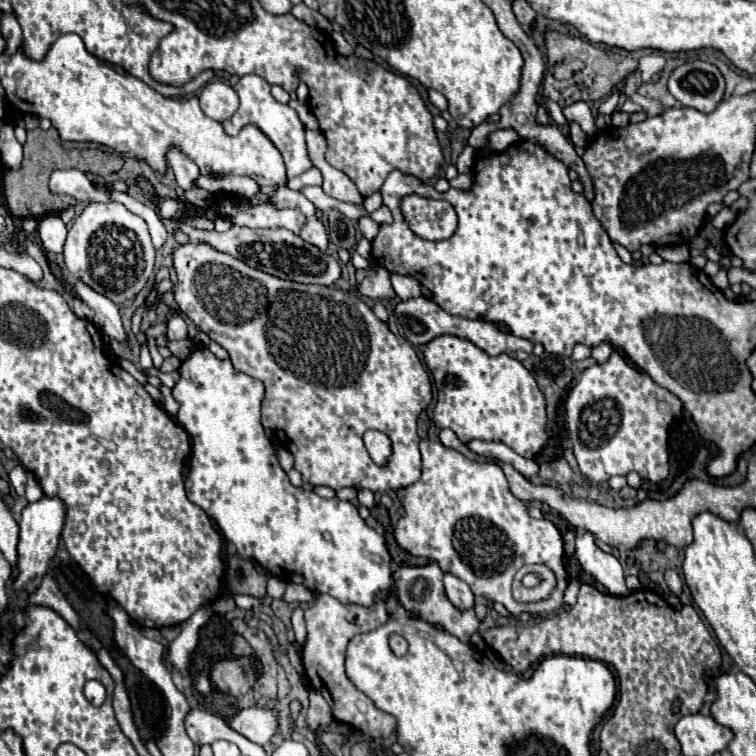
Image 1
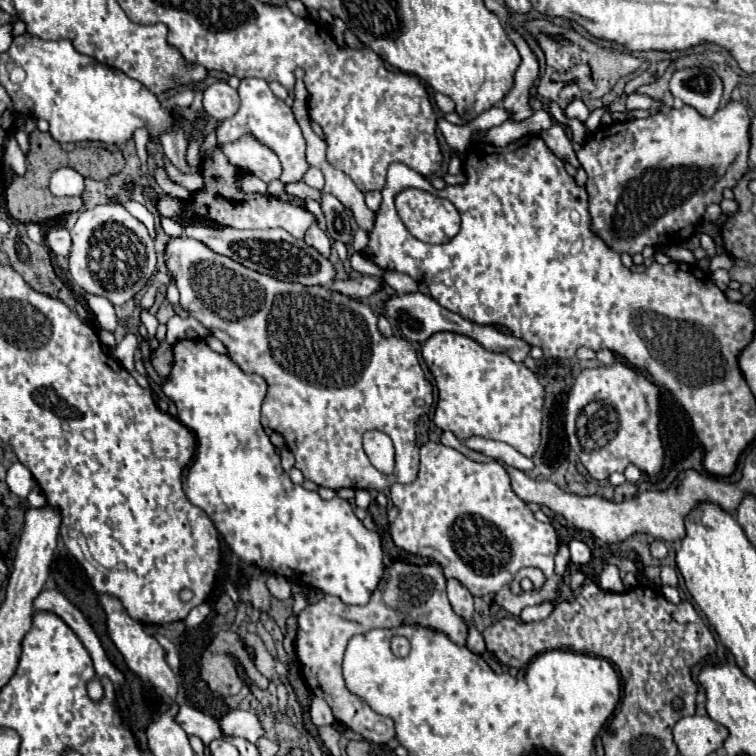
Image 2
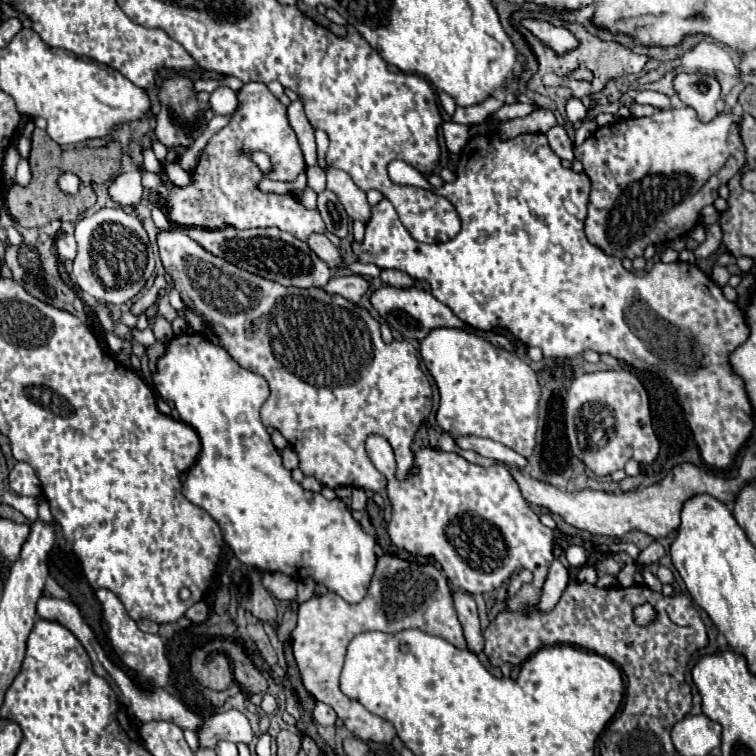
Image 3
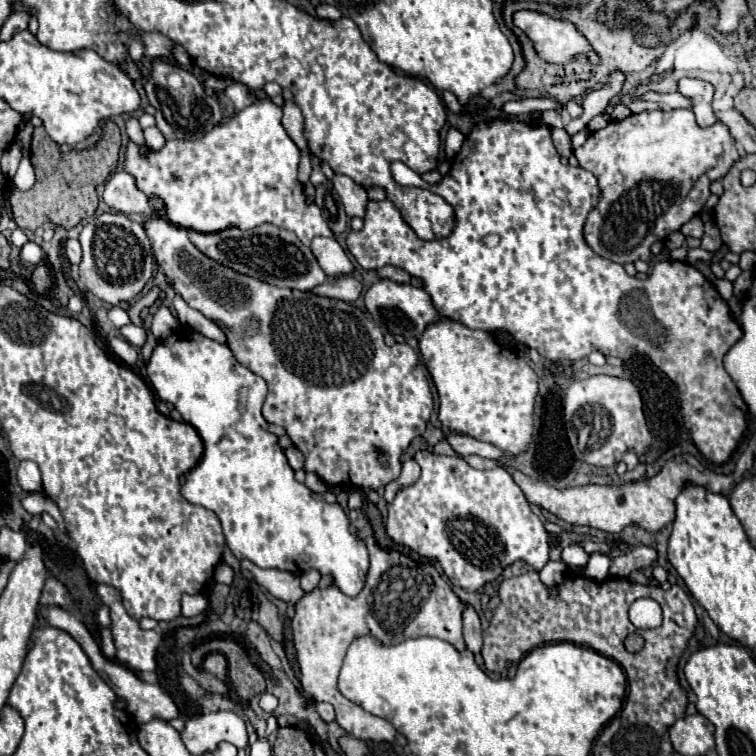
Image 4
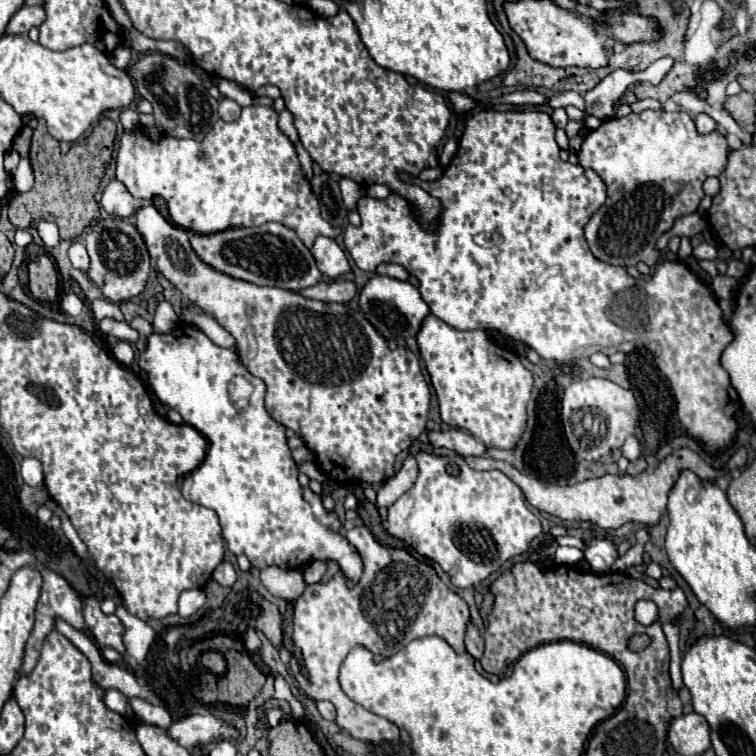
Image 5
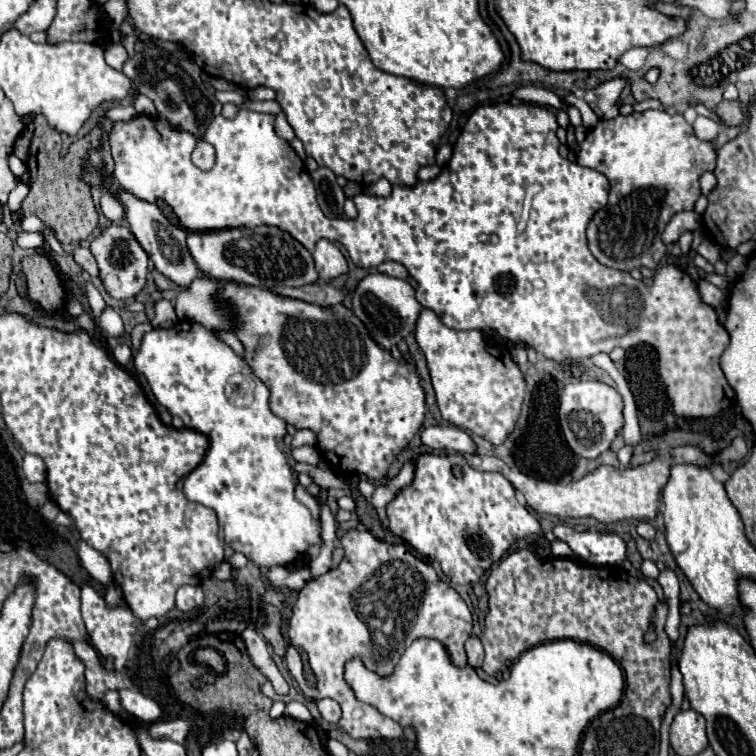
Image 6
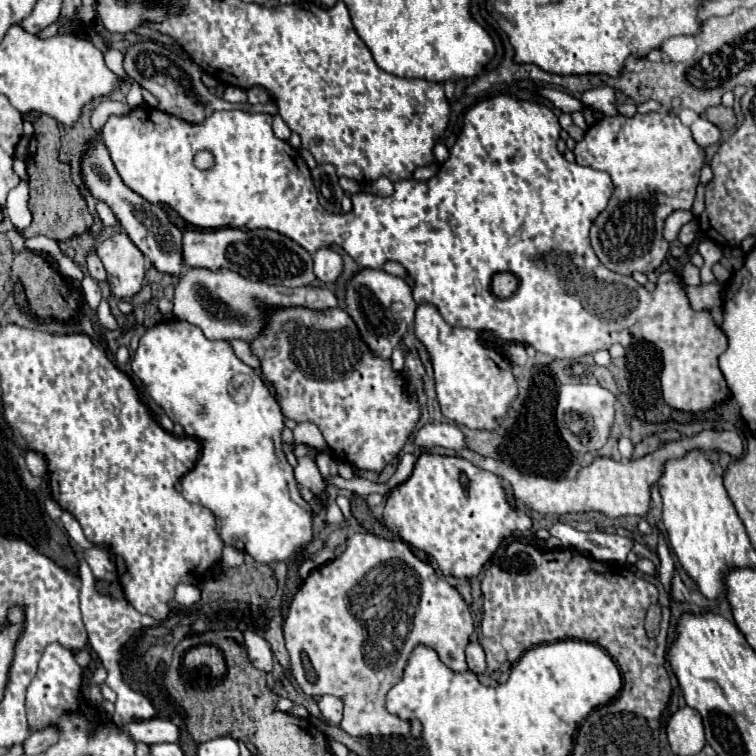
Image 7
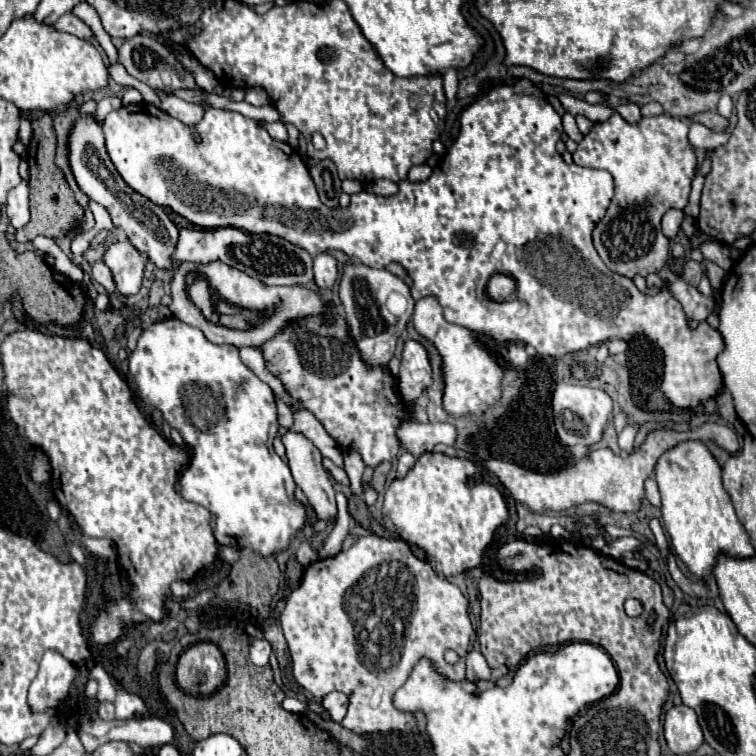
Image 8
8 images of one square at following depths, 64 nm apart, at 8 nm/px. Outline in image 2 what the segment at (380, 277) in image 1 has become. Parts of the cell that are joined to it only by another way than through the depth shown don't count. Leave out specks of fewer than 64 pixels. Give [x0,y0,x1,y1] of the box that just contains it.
[330,276,382,300]

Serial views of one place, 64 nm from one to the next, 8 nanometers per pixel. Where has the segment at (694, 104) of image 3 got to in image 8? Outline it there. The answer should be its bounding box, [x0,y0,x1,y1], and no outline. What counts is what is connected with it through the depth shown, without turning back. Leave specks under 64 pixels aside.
[688,124,730,150]

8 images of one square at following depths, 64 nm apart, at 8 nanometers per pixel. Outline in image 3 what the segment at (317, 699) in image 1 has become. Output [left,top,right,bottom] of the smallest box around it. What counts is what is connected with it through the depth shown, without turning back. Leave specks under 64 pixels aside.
[314,702,336,726]

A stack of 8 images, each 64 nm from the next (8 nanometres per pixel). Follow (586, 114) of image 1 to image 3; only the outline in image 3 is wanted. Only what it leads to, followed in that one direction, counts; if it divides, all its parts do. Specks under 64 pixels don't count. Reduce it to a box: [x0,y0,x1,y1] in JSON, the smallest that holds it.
[566,98,588,122]

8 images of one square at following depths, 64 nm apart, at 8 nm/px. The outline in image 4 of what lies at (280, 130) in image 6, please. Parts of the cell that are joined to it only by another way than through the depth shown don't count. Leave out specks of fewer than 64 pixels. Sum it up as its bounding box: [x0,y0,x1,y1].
[282,100,308,152]

